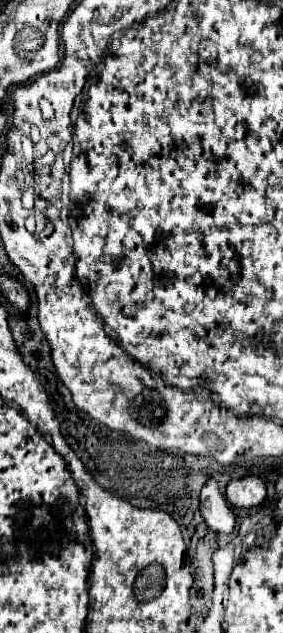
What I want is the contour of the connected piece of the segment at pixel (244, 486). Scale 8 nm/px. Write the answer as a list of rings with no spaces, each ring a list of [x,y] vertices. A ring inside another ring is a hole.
[[[244,477],[228,483],[226,497],[236,507],[258,507],[266,497],[266,487],[258,477]]]

